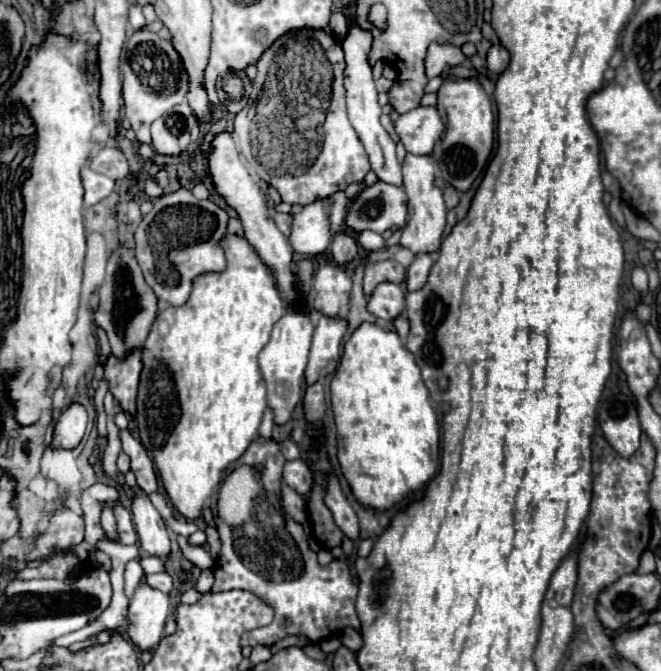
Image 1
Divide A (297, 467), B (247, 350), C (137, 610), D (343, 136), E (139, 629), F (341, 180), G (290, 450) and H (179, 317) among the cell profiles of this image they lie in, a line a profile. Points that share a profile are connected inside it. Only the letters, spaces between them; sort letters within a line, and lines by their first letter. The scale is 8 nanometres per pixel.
A
B H
C E
D F
G

